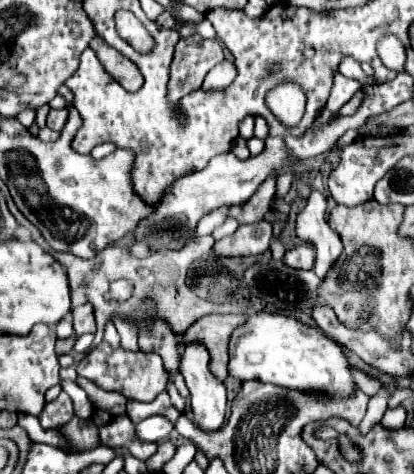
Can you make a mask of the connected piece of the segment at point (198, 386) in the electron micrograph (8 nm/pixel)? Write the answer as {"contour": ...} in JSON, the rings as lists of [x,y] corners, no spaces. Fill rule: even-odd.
{"contour":[[[190,343],[182,351],[182,371],[192,393],[194,421],[202,431],[218,431],[226,417],[226,387],[208,369],[208,351]]]}

